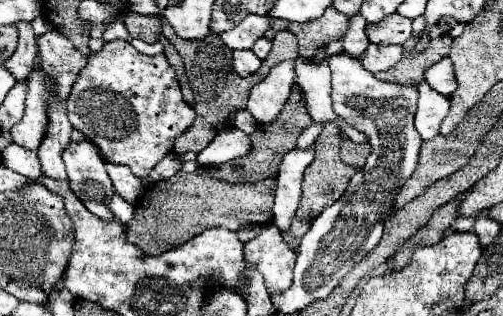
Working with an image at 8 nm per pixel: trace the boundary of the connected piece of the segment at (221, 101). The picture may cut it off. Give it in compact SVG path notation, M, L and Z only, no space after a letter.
M163 19L163 35L175 45L175 49L179 51L179 55L183 57L183 63L185 63L185 73L187 73L187 79L189 79L189 85L195 93L195 123L175 141L175 153L177 155L183 155L183 153L199 153L201 149L205 149L209 145L209 141L223 129L231 127L233 125L233 119L235 119L235 113L245 109L245 103L247 103L247 97L249 97L249 91L253 89L255 83L263 81L267 77L267 73L279 65L281 61L287 61L287 59L297 59L297 39L291 31L279 31L273 39L273 49L269 51L267 59L261 63L259 71L249 75L247 79L239 77L233 73L233 61L231 61L231 49L225 47L221 43L221 39L217 35L207 35L205 39L195 39L195 41L185 41L185 39L177 39L177 35L173 33L173 29L169 27L169 23Z

